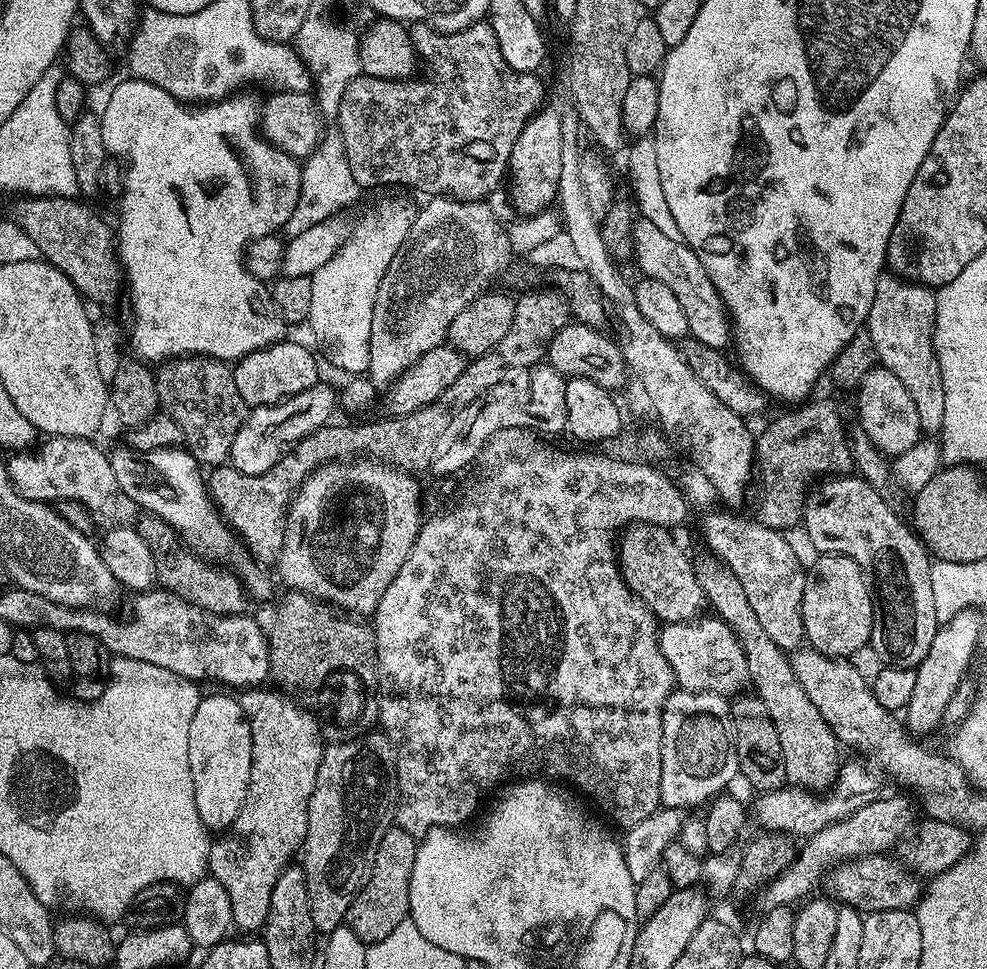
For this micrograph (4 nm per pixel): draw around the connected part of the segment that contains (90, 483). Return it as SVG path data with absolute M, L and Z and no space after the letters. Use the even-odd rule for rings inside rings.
M49 436L43 441L37 452L15 453L13 460L7 461L8 474L12 477L12 483L16 485L17 492L31 500L43 500L45 502L59 502L61 500L73 500L80 503L88 512L92 513L97 525L104 524L105 529L122 528L131 525L138 515L138 509L133 500L128 497L126 490L118 486L118 477L112 469L112 460L98 445L92 444L91 439L83 436Z

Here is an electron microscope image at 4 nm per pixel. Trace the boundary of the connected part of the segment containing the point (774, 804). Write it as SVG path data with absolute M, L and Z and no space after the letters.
M850 760L843 761L837 769L834 785L826 791L783 786L778 790L765 791L759 795L756 814L765 831L787 832L796 838L813 836L818 830L832 825L836 820L845 820L850 814L868 805L877 795L878 780L864 764Z

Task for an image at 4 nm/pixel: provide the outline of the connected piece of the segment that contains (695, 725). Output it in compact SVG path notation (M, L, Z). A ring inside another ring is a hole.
M673 690L664 703L662 714L662 782L660 803L666 808L688 808L707 805L721 795L732 779L737 779L739 762L733 740L733 724L729 716L729 701L718 692Z

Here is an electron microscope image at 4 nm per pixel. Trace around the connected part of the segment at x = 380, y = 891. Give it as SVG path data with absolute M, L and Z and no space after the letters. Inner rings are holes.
M399 826L390 827L386 834L382 834L372 873L369 874L364 887L350 902L346 917L346 927L354 930L354 934L362 938L365 946L382 942L386 934L392 933L394 926L409 919L410 874L414 874L417 843L417 837L411 836L405 828Z

